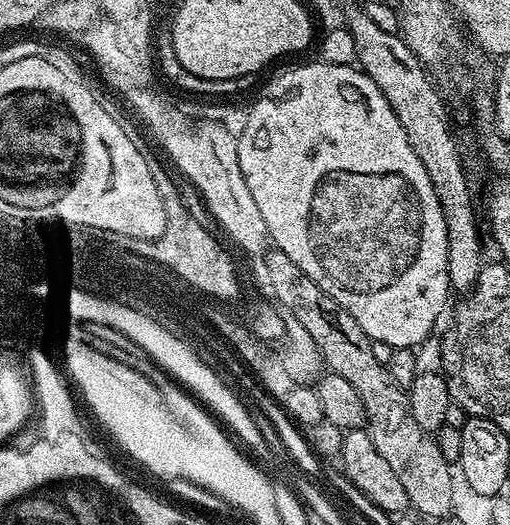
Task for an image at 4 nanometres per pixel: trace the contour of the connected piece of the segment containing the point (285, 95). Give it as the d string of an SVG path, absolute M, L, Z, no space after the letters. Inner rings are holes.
M314 61L315 63L303 63L300 67L291 67L288 71L283 71L280 75L275 75L263 87L263 92L259 95L259 100L251 107L251 112L247 115L247 124L243 127L243 135L238 136L239 140L239 164L241 165L241 173L245 177L245 185L249 185L249 193L253 193L253 201L257 201L257 209L261 209L261 217L265 217L265 225L270 242L274 244L278 250L283 251L289 257L289 261L297 261L297 265L301 268L309 278L317 281L317 285L321 289L325 289L325 293L329 293L329 297L333 297L333 301L337 301L337 305L341 305L353 317L353 321L357 321L357 325L361 325L361 329L365 329L367 336L372 341L385 341L385 345L390 347L410 347L418 348L419 344L429 338L431 331L435 327L435 322L439 319L439 314L443 311L443 306L447 303L447 295L449 296L449 284L447 281L447 230L445 229L445 217L441 213L441 205L437 201L437 193L433 193L433 181L429 181L429 173L425 173L425 165L421 165L421 157L417 157L417 153L413 153L413 145L409 145L409 137L405 137L405 129L401 129L401 121L397 121L397 113L393 113L393 105L389 105L389 101L385 101L385 93L381 93L381 89L377 89L377 85L370 79L362 69L352 65L333 65L322 61Z

